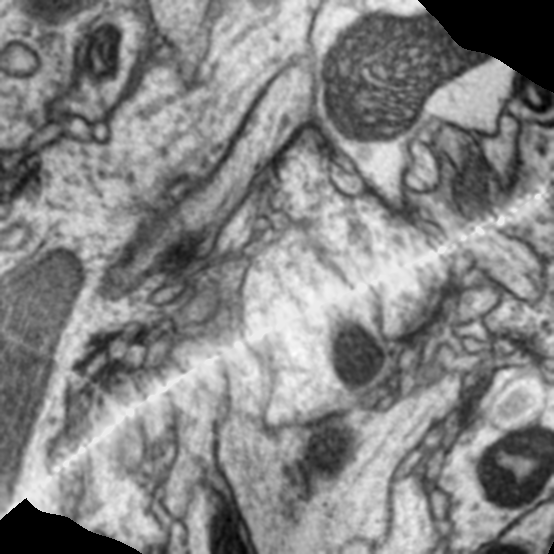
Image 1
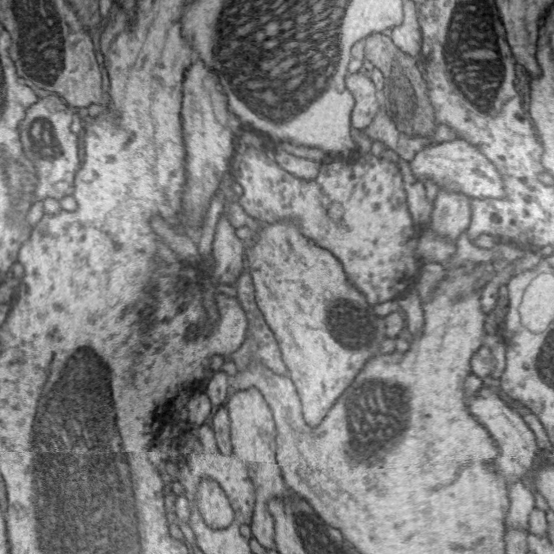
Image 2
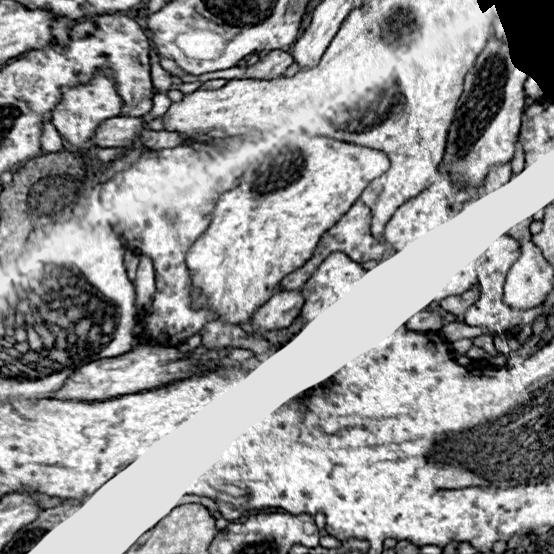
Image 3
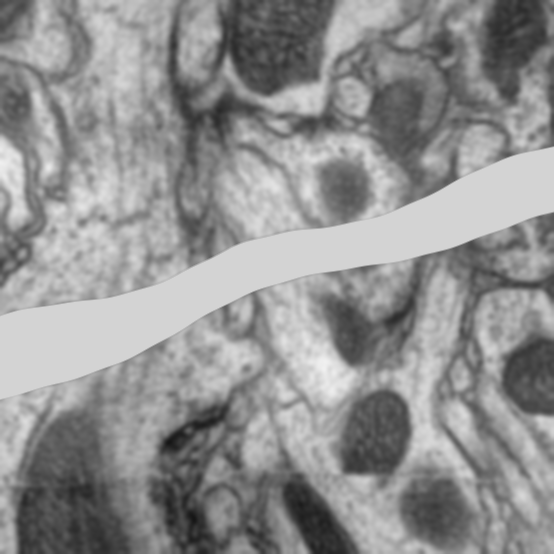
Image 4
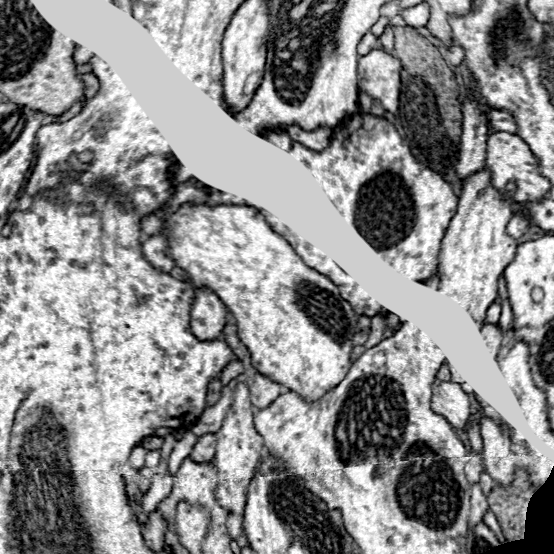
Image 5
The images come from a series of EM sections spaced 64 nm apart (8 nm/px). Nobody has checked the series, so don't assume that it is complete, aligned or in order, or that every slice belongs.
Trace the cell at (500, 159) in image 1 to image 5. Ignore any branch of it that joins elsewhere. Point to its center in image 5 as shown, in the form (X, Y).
(418, 17)

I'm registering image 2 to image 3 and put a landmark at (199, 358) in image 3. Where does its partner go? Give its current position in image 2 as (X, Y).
(211, 177)

